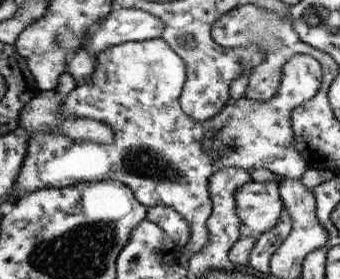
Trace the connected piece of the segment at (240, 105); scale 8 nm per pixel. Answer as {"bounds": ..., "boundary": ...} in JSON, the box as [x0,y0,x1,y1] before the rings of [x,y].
{"bounds":[16,37,323,254],"boundary":[[[163,37],[131,41],[113,48],[107,48],[99,54],[96,72],[90,82],[76,87],[62,103],[62,113],[77,118],[92,118],[108,124],[114,132],[114,141],[109,145],[89,143],[82,140],[75,143],[64,134],[56,134],[46,128],[29,138],[29,152],[16,184],[16,196],[19,200],[27,193],[39,189],[63,188],[83,182],[101,180],[118,180],[132,189],[135,197],[146,207],[165,205],[176,209],[189,223],[190,239],[184,248],[189,254],[199,252],[206,247],[210,236],[207,227],[209,215],[212,214],[213,201],[208,191],[208,182],[212,174],[223,167],[239,167],[247,172],[254,168],[266,168],[275,175],[300,180],[307,164],[297,149],[293,147],[292,120],[290,114],[296,106],[317,95],[323,82],[321,63],[308,55],[294,55],[287,64],[283,64],[281,85],[271,100],[249,100],[230,98],[227,107],[220,116],[209,121],[197,121],[189,116],[180,104],[180,94],[188,79],[187,64],[180,54],[175,53]]]}

